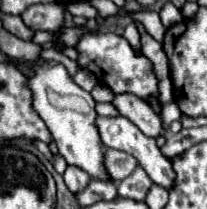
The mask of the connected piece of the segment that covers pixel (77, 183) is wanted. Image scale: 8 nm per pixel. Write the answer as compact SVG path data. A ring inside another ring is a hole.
M68 165L62 177L64 177L64 181L66 181L66 187L68 187L72 193L76 193L76 189L84 189L84 185L88 185L88 181L90 181L90 175L84 173L82 169L74 167L74 165Z

